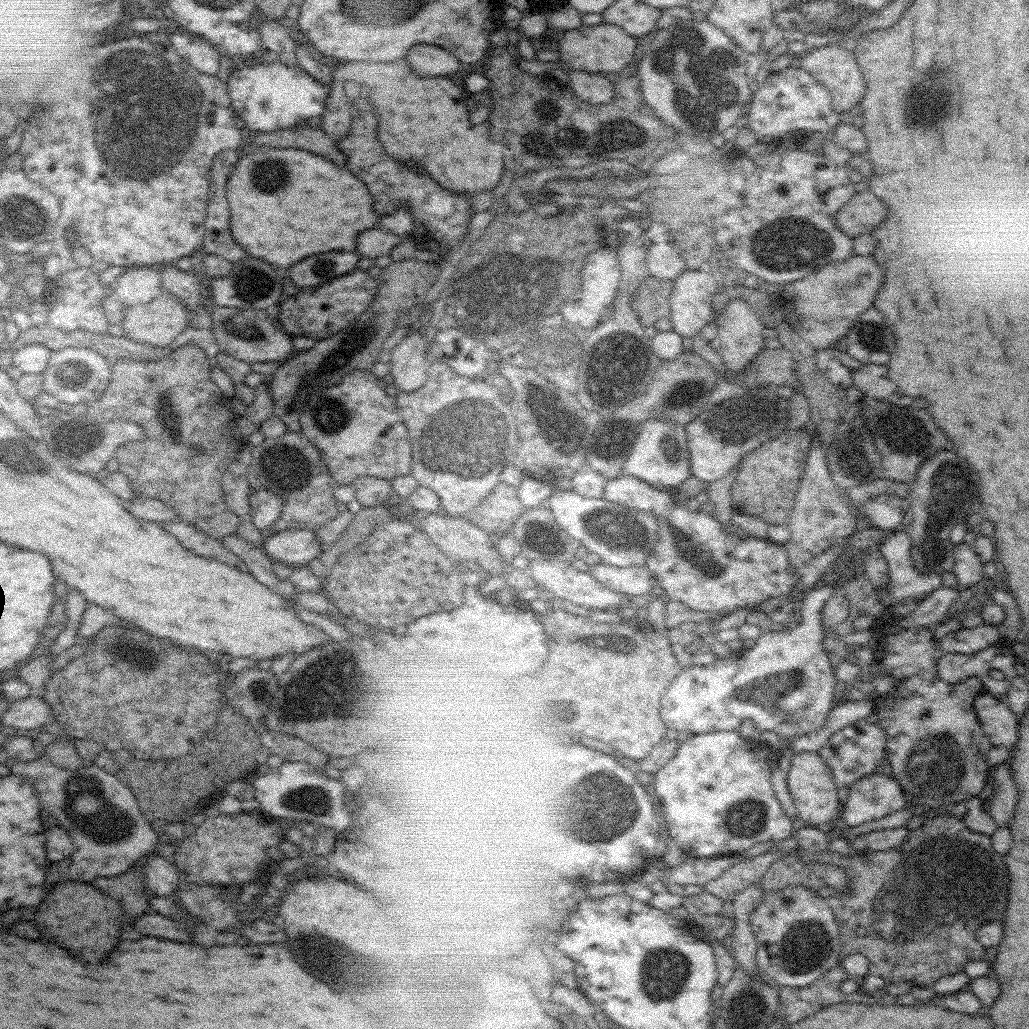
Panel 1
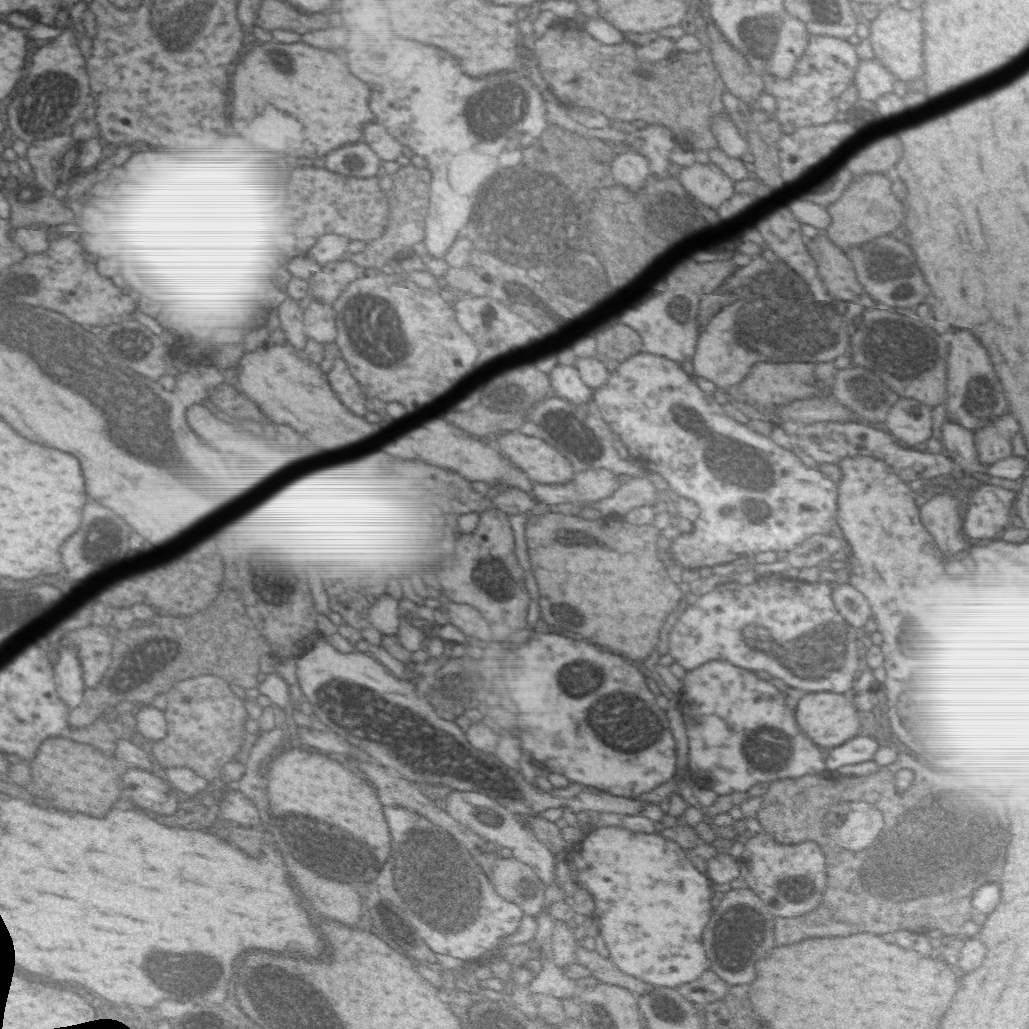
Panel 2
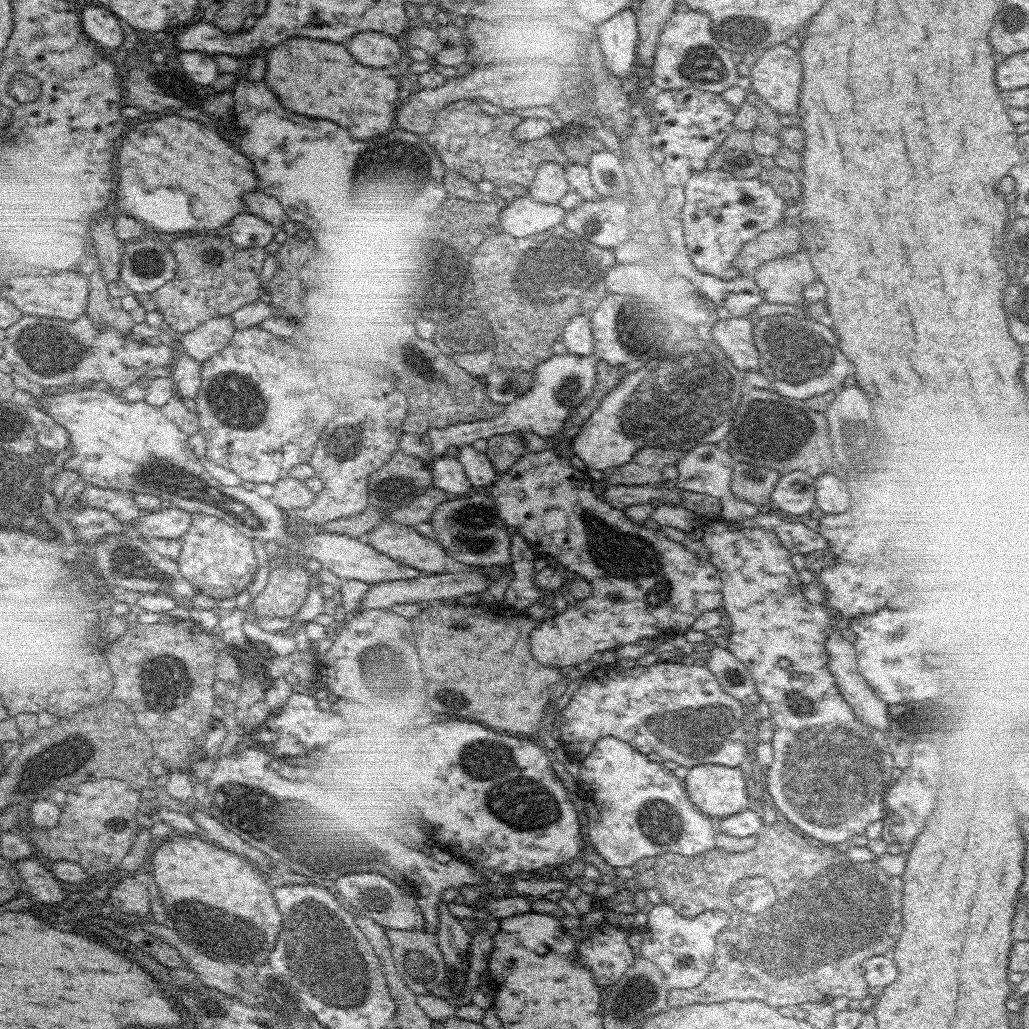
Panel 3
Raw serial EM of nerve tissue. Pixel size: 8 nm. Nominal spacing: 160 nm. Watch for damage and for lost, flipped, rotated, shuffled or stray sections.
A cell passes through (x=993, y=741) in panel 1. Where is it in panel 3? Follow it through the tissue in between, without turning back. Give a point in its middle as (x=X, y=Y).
(x=843, y=664)

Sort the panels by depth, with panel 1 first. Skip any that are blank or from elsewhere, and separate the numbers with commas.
1, 2, 3

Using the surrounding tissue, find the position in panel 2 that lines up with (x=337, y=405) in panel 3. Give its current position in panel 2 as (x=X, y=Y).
(x=481, y=352)

